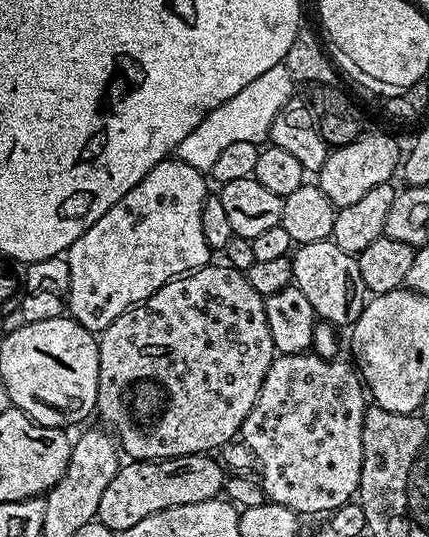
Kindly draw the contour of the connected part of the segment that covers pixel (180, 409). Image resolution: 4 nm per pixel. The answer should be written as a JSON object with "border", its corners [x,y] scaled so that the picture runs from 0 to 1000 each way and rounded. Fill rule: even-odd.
{"border":[[[492,488],[478,499],[457,507],[438,507],[396,521],[373,540],[364,540],[331,566],[317,566],[270,600],[261,600],[228,626],[228,665],[233,667],[233,696],[228,698],[228,756],[224,775],[240,782],[235,788],[261,806],[277,836],[296,842],[303,857],[389,857],[394,849],[459,849],[490,845],[517,829],[543,821],[562,806],[569,778],[587,771],[587,756],[597,756],[601,736],[611,724],[615,704],[641,667],[634,620],[625,615],[625,585],[615,553],[587,540],[587,525],[569,507],[529,495],[524,490]]]}

